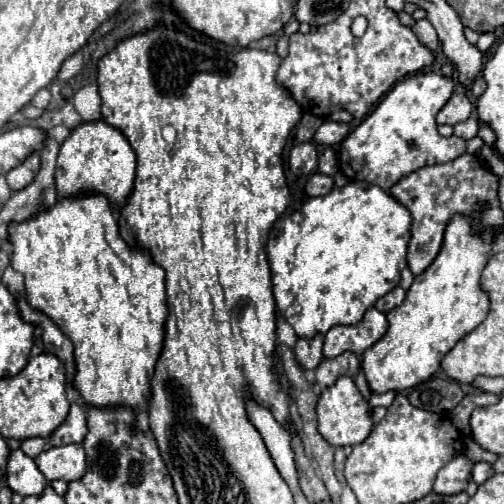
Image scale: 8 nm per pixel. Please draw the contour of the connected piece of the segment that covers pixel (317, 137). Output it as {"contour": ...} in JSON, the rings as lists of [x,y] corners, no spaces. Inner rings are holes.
{"contour":[[[324,122],[316,134],[314,134],[314,142],[324,144],[324,146],[338,146],[348,134],[348,124],[344,122]]]}

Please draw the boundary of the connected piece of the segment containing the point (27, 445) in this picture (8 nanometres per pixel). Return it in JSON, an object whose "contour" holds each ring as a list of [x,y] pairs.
{"contour":[[[26,438],[26,440],[22,440],[20,448],[22,448],[22,452],[28,454],[30,458],[36,458],[36,456],[44,450],[45,444],[46,440],[44,440],[44,438]]]}

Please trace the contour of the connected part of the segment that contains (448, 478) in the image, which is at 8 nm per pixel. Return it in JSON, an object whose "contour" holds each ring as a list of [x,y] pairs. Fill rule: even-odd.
{"contour":[[[458,456],[450,460],[436,476],[434,492],[436,494],[458,494],[464,492],[470,478],[472,478],[472,466],[474,462],[468,456]]]}

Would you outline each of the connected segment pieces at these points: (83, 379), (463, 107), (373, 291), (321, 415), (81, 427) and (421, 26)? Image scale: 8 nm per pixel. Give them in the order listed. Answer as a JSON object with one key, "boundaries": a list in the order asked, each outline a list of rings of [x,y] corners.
{"boundaries":[[[[78,194],[78,196],[68,196],[60,198],[52,208],[46,208],[44,212],[38,212],[26,222],[12,222],[8,226],[8,240],[14,248],[12,252],[12,268],[18,270],[24,276],[24,286],[26,286],[26,300],[32,308],[42,310],[60,330],[64,336],[68,336],[74,344],[74,358],[76,358],[76,376],[74,376],[74,388],[82,394],[84,402],[90,406],[98,408],[108,408],[108,406],[130,406],[132,410],[146,410],[148,408],[148,398],[150,398],[150,378],[154,372],[154,364],[162,352],[162,340],[164,340],[164,320],[168,316],[168,306],[166,306],[166,292],[164,292],[164,270],[152,260],[150,252],[144,248],[132,248],[128,246],[120,232],[118,232],[118,222],[112,214],[112,206],[104,194]]],[[[454,92],[452,98],[444,104],[444,108],[438,112],[436,122],[438,124],[458,124],[472,116],[472,102],[466,98],[464,92]]],[[[348,182],[346,186],[342,188],[334,188],[330,194],[326,196],[316,196],[316,198],[310,198],[302,204],[300,210],[296,210],[294,214],[290,216],[282,216],[270,236],[268,236],[268,246],[266,246],[266,252],[268,252],[268,262],[270,262],[270,270],[272,270],[272,284],[274,284],[274,298],[276,298],[276,306],[278,306],[278,312],[292,324],[292,328],[296,330],[296,334],[300,338],[314,338],[316,334],[326,334],[332,326],[338,326],[338,324],[358,324],[364,316],[364,312],[374,306],[374,302],[388,294],[392,288],[398,286],[400,282],[400,272],[406,268],[406,252],[408,252],[408,242],[410,242],[410,224],[412,224],[412,216],[408,212],[406,206],[402,206],[390,192],[382,190],[380,186],[374,186],[370,182]]],[[[340,376],[334,386],[322,390],[316,412],[318,412],[318,430],[332,446],[356,446],[368,438],[374,426],[370,416],[372,408],[368,400],[364,400],[364,396],[360,394],[350,376]]],[[[74,402],[70,404],[70,412],[66,416],[66,420],[62,422],[62,426],[58,430],[52,432],[52,436],[48,438],[48,442],[52,446],[62,446],[62,444],[80,444],[86,436],[88,428],[86,428],[86,410],[82,404]]],[[[424,18],[424,20],[418,20],[412,30],[416,32],[416,36],[420,38],[422,44],[426,44],[430,50],[436,50],[436,46],[438,46],[438,36],[436,36],[434,26],[432,26],[426,18]]]]}

